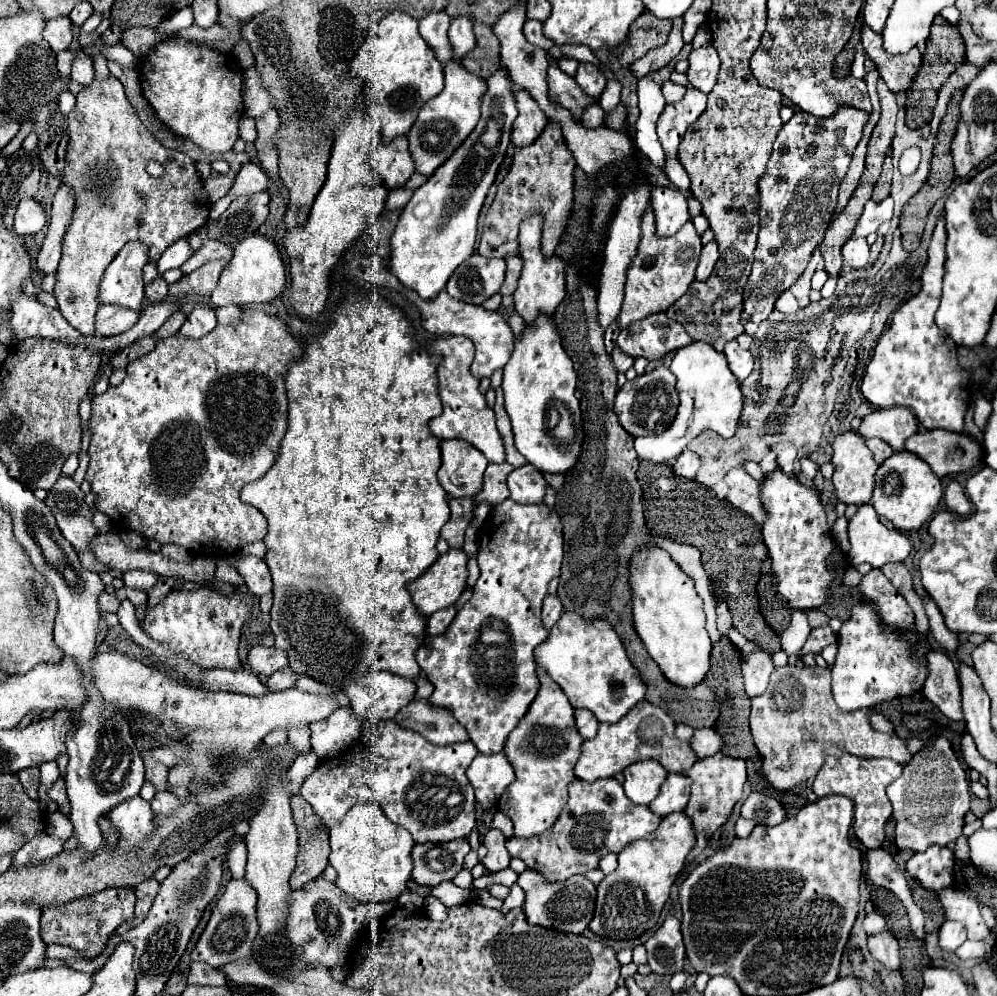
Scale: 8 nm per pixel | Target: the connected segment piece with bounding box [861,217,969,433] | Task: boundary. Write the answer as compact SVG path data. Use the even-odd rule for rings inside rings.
M941 217L931 245L929 263L923 273L921 291L911 297L893 315L889 329L881 335L863 375L861 393L875 407L907 407L911 409L925 429L947 429L961 433L963 417L969 405L969 373L959 367L955 343L937 327L935 311L941 301L941 285L945 275L945 219Z

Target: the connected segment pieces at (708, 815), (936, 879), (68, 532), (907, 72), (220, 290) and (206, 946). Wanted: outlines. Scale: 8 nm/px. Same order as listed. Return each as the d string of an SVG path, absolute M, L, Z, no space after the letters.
M715 753L707 759L699 759L691 769L685 771L685 775L691 779L691 797L685 807L685 815L691 819L691 825L693 825L693 831L697 837L695 849L689 853L689 859L687 859L687 865L689 865L699 853L703 853L703 849L707 847L713 833L729 819L733 805L743 795L743 785L745 785L747 773L745 773L743 759L733 759L723 753Z
M935 845L927 851L915 853L906 864L906 872L929 891L941 891L951 885L955 855L951 849Z
M61 475L61 477L57 479L57 483L49 489L49 493L47 493L47 497L45 497L45 503L47 503L47 507L53 511L53 515L55 515L55 519L57 519L57 527L61 529L63 537L65 537L65 539L75 547L75 551L79 553L79 559L81 559L83 567L87 567L87 569L91 569L91 571L95 571L95 573L103 573L103 571L107 571L107 567L105 567L103 563L99 563L99 561L91 555L91 551L89 551L89 543L91 543L93 535L97 535L97 529L95 529L93 523L91 523L93 513L91 513L91 509L85 505L83 499L85 499L85 493L79 489L79 485L77 485L71 477Z
M863 27L861 45L863 45L865 53L869 55L869 59L877 65L881 79L887 83L887 87L893 93L901 93L901 91L907 91L911 87L911 83L913 83L913 79L923 63L919 49L913 49L907 55L889 55L883 49L881 35L871 31L869 27Z
M253 233L235 245L233 259L223 269L217 289L211 293L213 307L267 303L275 299L285 287L285 263L277 243L261 233Z
M231 879L227 883L223 895L217 899L211 919L199 937L199 941L191 953L191 959L205 961L215 969L219 969L231 961L237 961L237 959L247 959L249 957L247 951L251 951L251 941L255 939L255 935L259 931L255 903L257 903L255 889L245 879Z

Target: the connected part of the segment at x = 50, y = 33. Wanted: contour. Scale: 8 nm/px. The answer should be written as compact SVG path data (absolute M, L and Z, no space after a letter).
M55 17L55 19L49 19L47 25L45 25L45 31L43 31L43 37L47 39L47 43L51 45L51 49L57 53L57 51L63 51L63 49L69 49L71 45L71 19L69 17Z

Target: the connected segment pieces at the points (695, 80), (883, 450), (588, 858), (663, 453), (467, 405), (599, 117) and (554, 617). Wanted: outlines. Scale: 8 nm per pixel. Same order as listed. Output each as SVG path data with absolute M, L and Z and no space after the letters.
M705 45L705 47L693 49L691 55L689 55L689 63L691 63L691 67L687 71L689 83L699 91L709 93L715 87L717 71L719 71L719 65L721 65L715 47Z
M867 439L865 445L873 451L873 457L875 457L875 461L877 461L879 465L895 453L895 451L893 451L885 441L881 441L881 439Z
M573 779L567 789L569 799L551 831L527 839L511 837L507 841L509 855L521 859L547 881L563 881L571 875L583 875L589 869L595 869L603 855L619 853L631 841L653 833L661 823L661 817L657 817L649 807L631 803L617 779L597 779L593 783Z
M695 341L679 351L675 351L671 361L671 373L677 377L677 395L679 395L679 409L677 415L663 433L647 435L635 439L635 451L639 459L651 463L671 463L679 457L679 453L687 447L691 439L695 439L701 431L715 431L723 439L731 437L737 429L741 409L743 409L743 395L739 389L737 377L729 371L725 355L715 351L711 345Z
M445 335L435 337L433 341L423 345L429 355L441 355L439 363L439 393L443 401L443 413L429 421L429 429L439 439L465 439L471 445L479 445L477 449L487 457L489 463L503 463L505 451L497 449L497 445L503 445L503 439L495 427L495 413L485 403L485 395L479 391L479 379L471 375L469 365L473 361L473 343L469 337L463 335Z
M591 105L591 107L585 109L581 123L583 123L583 127L587 127L587 129L591 129L591 127L601 127L601 125L603 125L603 117L605 117L605 111L603 111L599 105Z
M547 595L547 597L543 599L543 613L541 613L543 625L545 625L547 629L551 629L551 627L559 621L561 613L563 613L561 599L559 599L557 595Z

